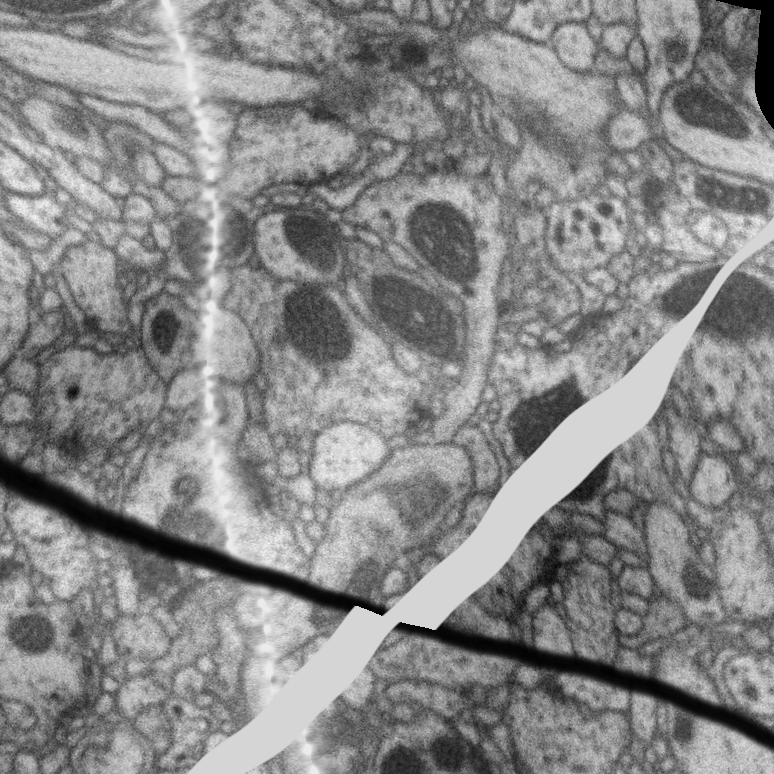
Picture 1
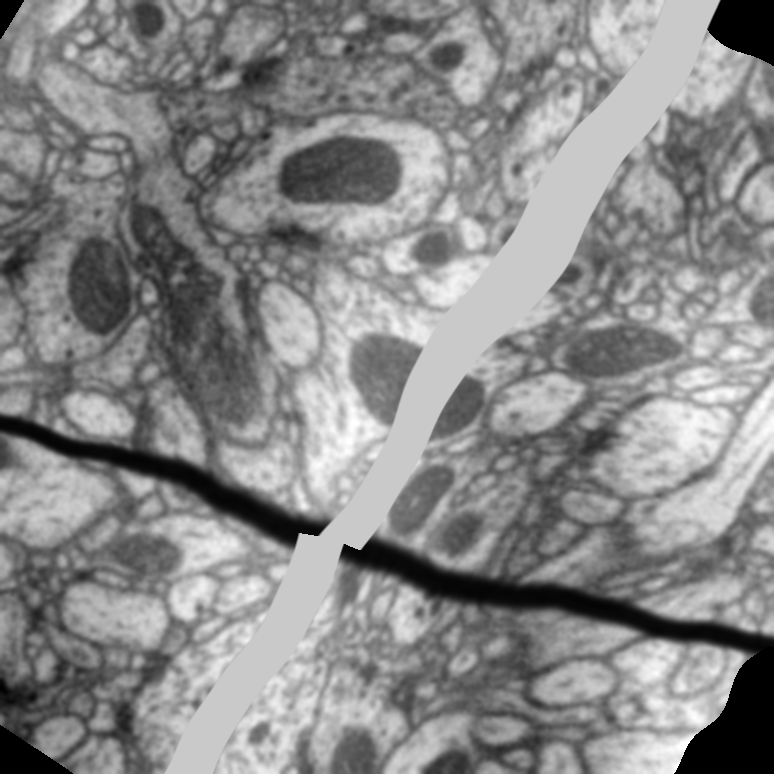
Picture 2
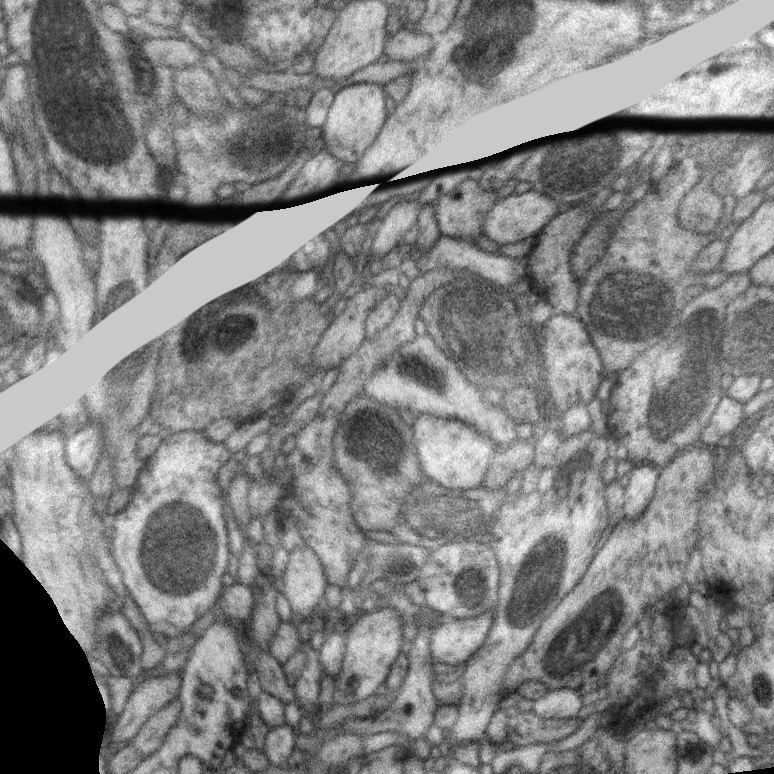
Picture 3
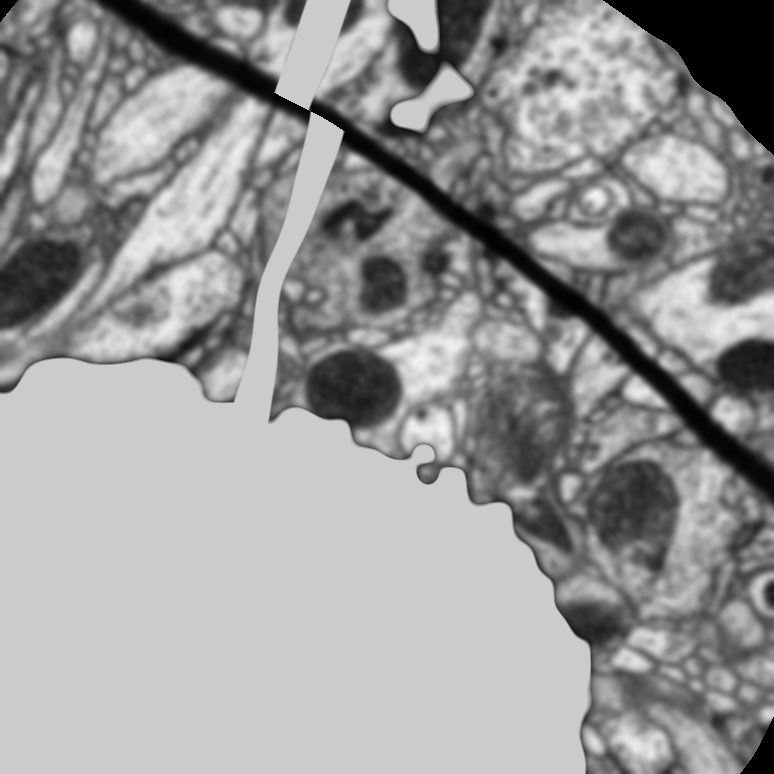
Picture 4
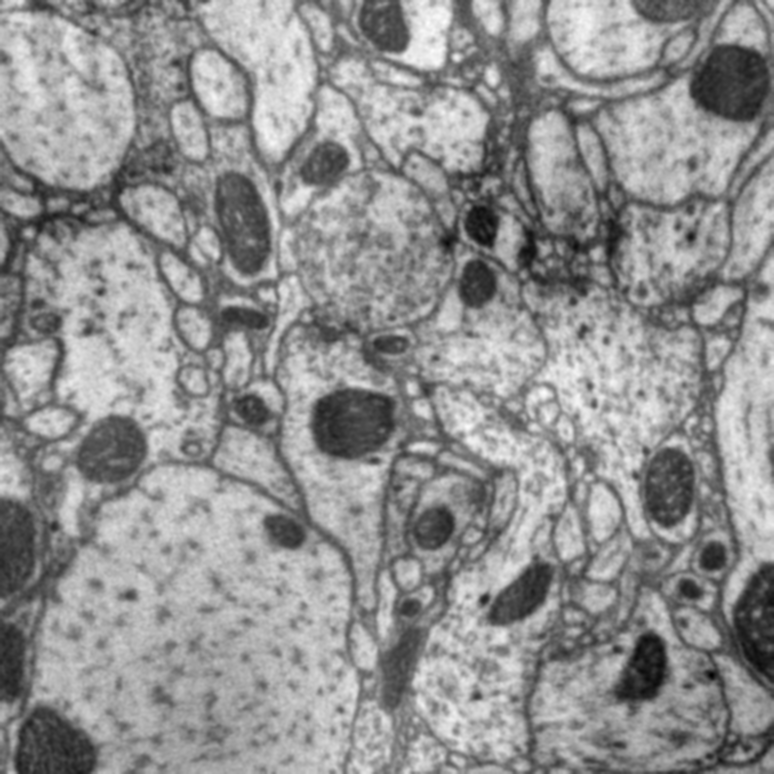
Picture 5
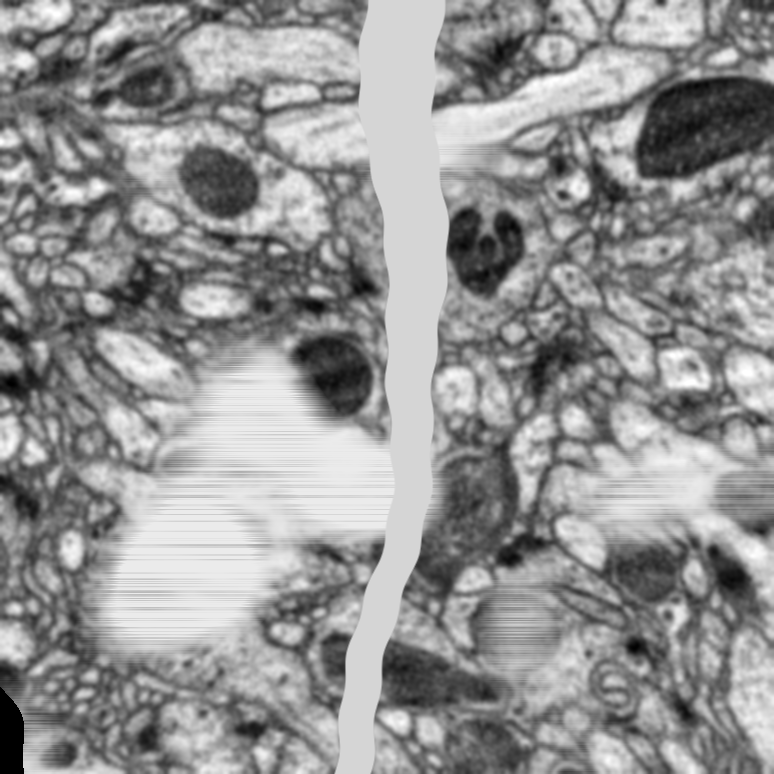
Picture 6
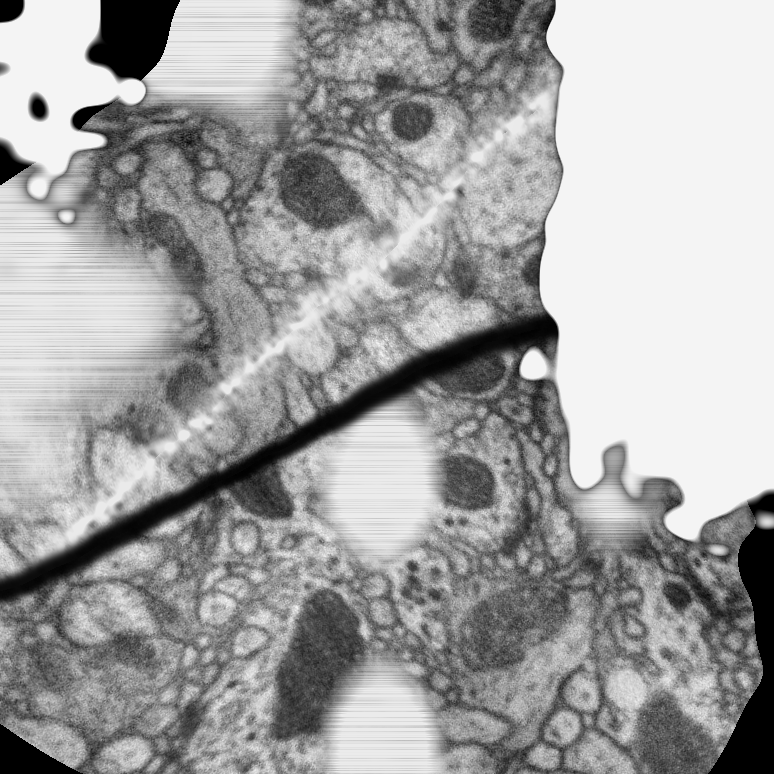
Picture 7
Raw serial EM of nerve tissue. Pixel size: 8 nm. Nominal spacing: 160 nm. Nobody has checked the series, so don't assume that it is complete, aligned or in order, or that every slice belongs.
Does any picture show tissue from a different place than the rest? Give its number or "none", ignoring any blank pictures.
5

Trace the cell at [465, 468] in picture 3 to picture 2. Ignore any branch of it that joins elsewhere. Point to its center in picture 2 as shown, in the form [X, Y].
[290, 325]

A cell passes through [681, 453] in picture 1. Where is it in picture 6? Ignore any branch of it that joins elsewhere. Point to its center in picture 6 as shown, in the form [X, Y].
[652, 322]

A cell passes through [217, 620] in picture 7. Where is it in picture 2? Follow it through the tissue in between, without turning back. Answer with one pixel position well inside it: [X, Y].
[190, 599]

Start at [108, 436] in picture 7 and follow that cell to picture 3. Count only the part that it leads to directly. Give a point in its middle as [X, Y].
[521, 216]

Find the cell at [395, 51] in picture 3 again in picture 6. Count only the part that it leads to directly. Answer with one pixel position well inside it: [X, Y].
[739, 441]

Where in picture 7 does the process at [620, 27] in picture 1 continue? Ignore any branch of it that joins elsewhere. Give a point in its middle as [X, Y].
[565, 727]

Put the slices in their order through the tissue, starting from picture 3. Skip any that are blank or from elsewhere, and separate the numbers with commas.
3, 6, 4, 2, 1, 7

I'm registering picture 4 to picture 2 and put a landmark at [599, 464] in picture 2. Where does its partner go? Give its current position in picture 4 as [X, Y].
[218, 296]

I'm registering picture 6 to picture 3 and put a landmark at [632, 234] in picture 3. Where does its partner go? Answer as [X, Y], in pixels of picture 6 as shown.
[576, 623]

